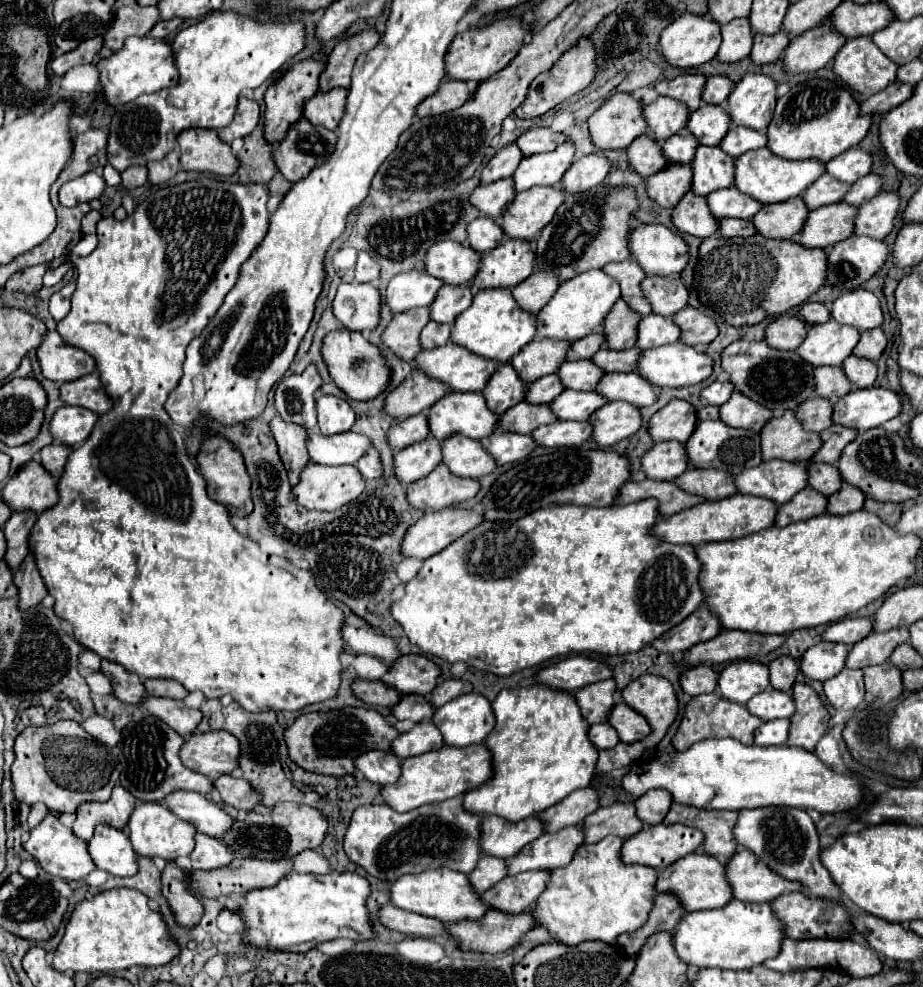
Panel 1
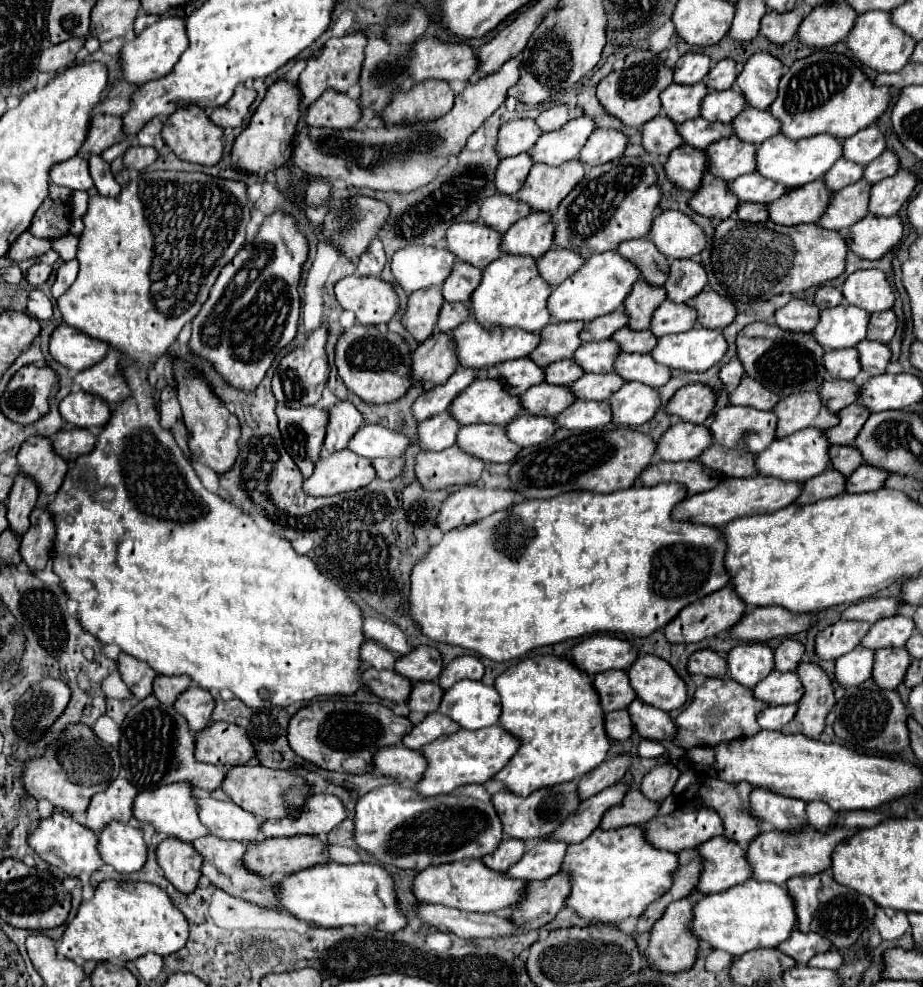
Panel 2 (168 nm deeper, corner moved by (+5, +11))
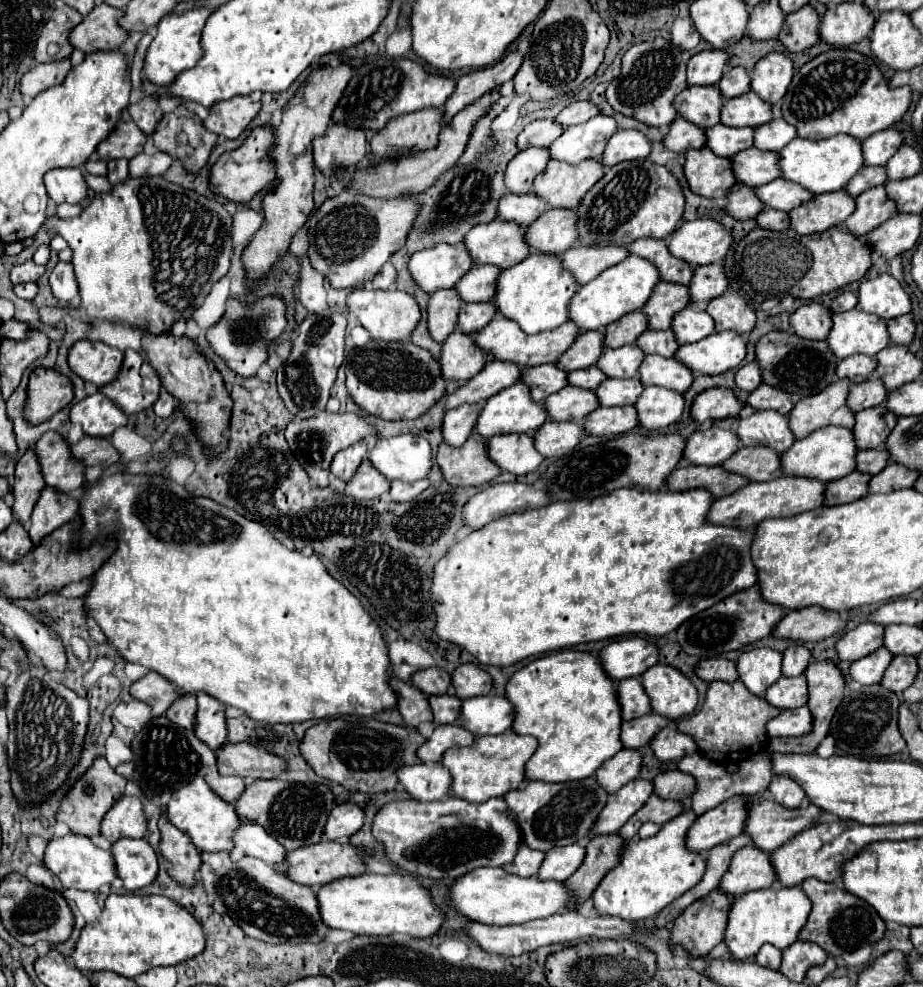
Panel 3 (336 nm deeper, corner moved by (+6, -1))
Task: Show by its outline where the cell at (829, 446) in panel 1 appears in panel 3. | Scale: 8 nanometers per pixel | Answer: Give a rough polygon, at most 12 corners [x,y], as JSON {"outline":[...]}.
{"outline":[[884,407],[858,411],[858,449],[882,447],[896,425]]}

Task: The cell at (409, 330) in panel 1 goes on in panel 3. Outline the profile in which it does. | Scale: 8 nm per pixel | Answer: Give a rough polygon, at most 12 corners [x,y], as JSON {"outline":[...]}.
{"outline":[[456,289],[428,299],[428,333],[442,343],[454,329],[462,301]]}

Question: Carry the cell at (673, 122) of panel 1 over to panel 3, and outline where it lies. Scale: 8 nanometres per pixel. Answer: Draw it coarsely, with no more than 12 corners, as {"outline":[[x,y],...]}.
{"outline":[[716,85],[686,87],[674,109],[700,129],[714,127],[722,107]]}

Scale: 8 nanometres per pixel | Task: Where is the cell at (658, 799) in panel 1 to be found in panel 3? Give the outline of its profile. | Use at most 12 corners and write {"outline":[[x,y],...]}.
{"outline":[[678,769],[656,775],[654,795],[682,801],[694,779]]}

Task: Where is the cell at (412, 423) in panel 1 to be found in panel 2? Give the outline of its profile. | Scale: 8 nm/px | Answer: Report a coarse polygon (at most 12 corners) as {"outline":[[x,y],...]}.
{"outline":[[459,369],[413,403],[417,421],[445,409],[479,373]]}

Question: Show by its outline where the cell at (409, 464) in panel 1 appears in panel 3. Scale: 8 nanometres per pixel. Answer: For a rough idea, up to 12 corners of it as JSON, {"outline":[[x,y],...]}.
{"outline":[[482,405],[446,413],[442,441],[456,449],[472,435]]}

